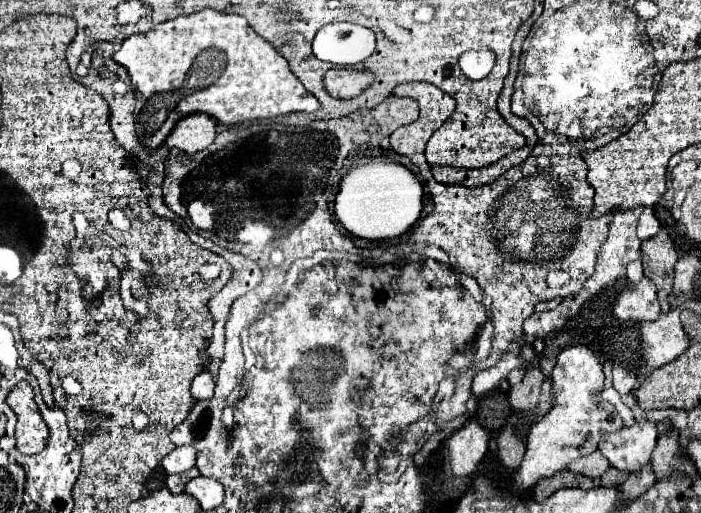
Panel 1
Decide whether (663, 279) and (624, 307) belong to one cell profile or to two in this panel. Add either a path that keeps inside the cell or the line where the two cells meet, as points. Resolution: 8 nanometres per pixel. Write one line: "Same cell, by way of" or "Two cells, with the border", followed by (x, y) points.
Two cells, with the border (645, 277), (650, 278), (657, 287), (658, 301), (662, 313)

